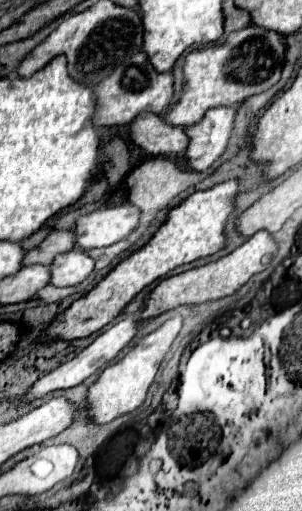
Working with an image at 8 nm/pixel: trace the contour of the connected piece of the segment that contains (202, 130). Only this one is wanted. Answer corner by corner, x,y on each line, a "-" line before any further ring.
219,106
215,110
207,110
207,114
203,116
203,122
197,122
195,126
187,128
187,138
191,138
191,142
187,144
187,152
183,152
183,156
187,160
189,170
205,172
223,154
223,150
227,148
229,132
233,128
233,120
235,120
235,108

